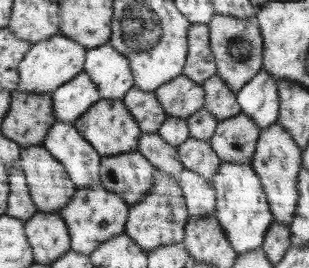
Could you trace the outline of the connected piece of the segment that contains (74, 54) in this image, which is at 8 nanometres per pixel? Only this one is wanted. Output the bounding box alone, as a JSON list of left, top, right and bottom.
[16,33,88,94]

